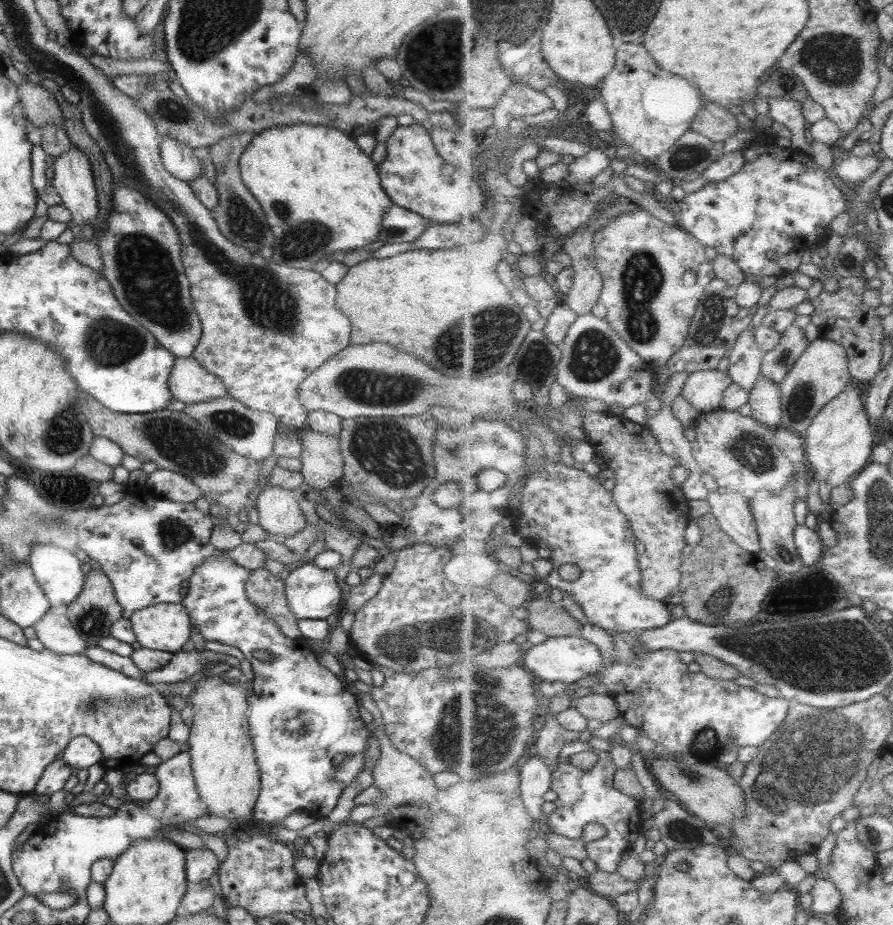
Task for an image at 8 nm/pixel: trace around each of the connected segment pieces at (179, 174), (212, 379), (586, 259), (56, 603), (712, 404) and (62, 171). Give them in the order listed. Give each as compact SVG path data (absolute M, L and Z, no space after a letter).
M163 135L159 138L158 147L163 168L171 176L188 184L188 180L203 173L200 154L186 144Z
M174 357L166 383L171 399L184 405L229 396L221 379L207 372L191 357Z
M579 230L566 237L564 242L565 253L571 256L575 272L574 286L563 297L565 303L577 315L592 313L596 303L601 299L603 288L603 274L597 269L595 261L595 246L593 230Z
M51 543L34 544L28 565L51 609L60 612L81 590L84 573L73 551Z
M695 371L690 373L682 394L695 409L711 412L713 409L721 408L725 392L733 383L728 371Z
M73 145L52 162L54 177L51 186L60 196L59 204L71 215L71 224L89 224L98 214L93 173L87 157Z

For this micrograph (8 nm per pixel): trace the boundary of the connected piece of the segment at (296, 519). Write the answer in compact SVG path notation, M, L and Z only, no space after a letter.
M279 485L264 487L257 495L254 508L258 514L258 525L270 539L282 543L297 535L306 525L297 500L305 499L303 490L285 489Z

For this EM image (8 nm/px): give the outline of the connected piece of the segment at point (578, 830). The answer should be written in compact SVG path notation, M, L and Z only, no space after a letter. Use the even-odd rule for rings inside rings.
M573 741L565 745L561 752L561 758L559 758L559 770L555 770L555 774L552 774L553 782L551 789L558 795L557 800L554 807L549 809L549 815L546 819L548 820L547 822L550 825L551 831L572 839L581 838L581 836L583 836L583 830L585 830L585 826L587 826L589 822L602 824L607 831L606 835L600 839L586 843L588 857L597 863L600 870L618 873L623 852L631 849L633 842L642 835L644 830L643 825L639 821L639 819L642 818L642 800L637 800L637 798L627 796L627 794L621 794L621 790L617 790L617 788L613 786L613 776L615 776L615 772L617 772L618 768L608 755L609 753L594 748L589 742ZM585 751L593 752L593 754L600 757L591 770L581 770L581 768L573 766L571 760L569 760L574 754Z

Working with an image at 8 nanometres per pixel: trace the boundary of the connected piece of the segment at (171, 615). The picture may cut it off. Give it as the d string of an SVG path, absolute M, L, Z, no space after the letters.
M179 603L152 604L137 609L128 621L137 644L161 652L179 651L191 630L188 613Z

